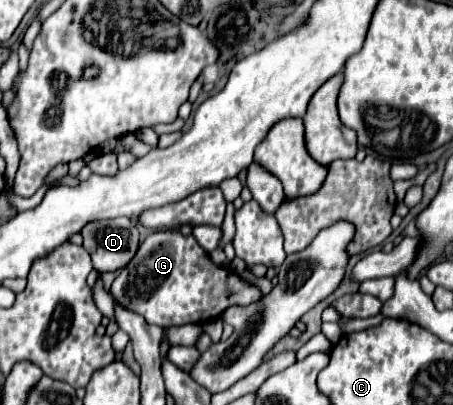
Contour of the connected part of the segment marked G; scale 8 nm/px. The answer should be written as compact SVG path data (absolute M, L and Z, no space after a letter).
M178 229L172 231L154 231L150 233L142 243L138 253L132 257L132 261L120 271L120 275L114 279L112 297L128 307L134 313L140 313L148 323L160 325L160 327L172 327L172 325L186 325L186 323L204 323L208 319L220 317L228 307L232 305L252 305L262 299L260 289L242 279L238 273L230 269L218 267L210 255L198 245L194 235L182 235Z

